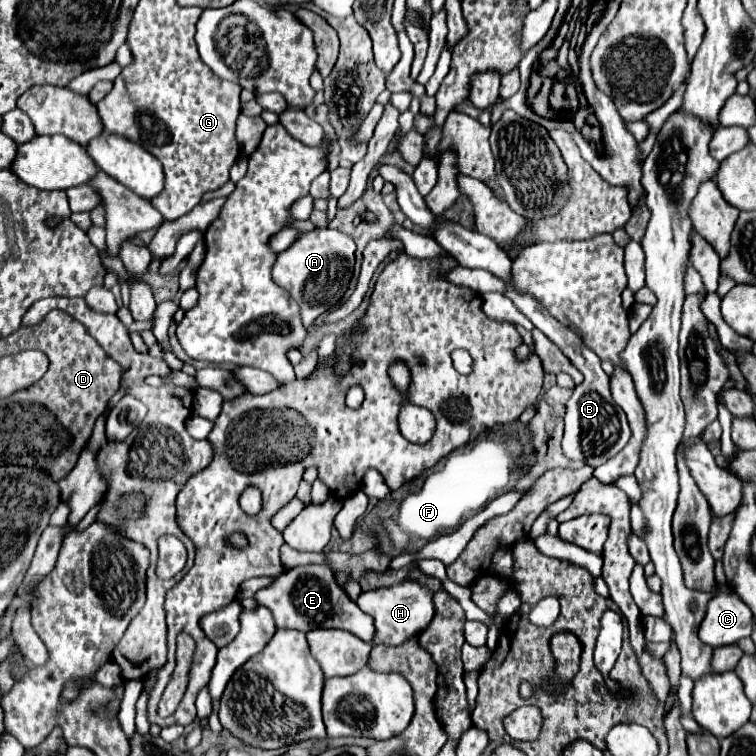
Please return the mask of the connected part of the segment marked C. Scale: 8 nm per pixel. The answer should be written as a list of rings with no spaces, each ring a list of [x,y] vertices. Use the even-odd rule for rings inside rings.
[[[718,593],[716,597],[712,597],[698,629],[698,637],[702,643],[710,647],[732,645],[738,639],[748,637],[750,633],[752,611],[736,593]]]

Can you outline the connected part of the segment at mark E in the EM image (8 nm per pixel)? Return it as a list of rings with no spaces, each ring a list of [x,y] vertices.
[[[304,565],[286,569],[274,583],[256,591],[254,599],[258,605],[272,611],[278,629],[298,629],[298,631],[312,631],[312,629],[342,629],[348,631],[362,641],[372,641],[374,637],[374,623],[372,617],[366,615],[338,585],[334,573],[324,565]]]

